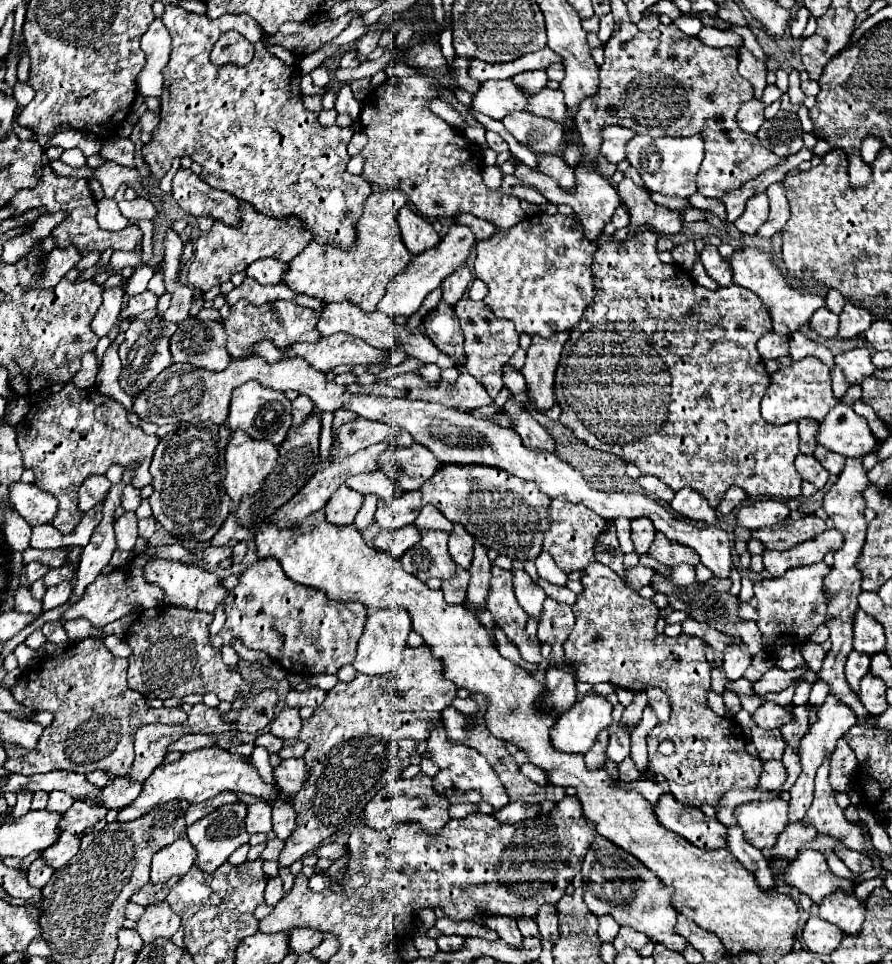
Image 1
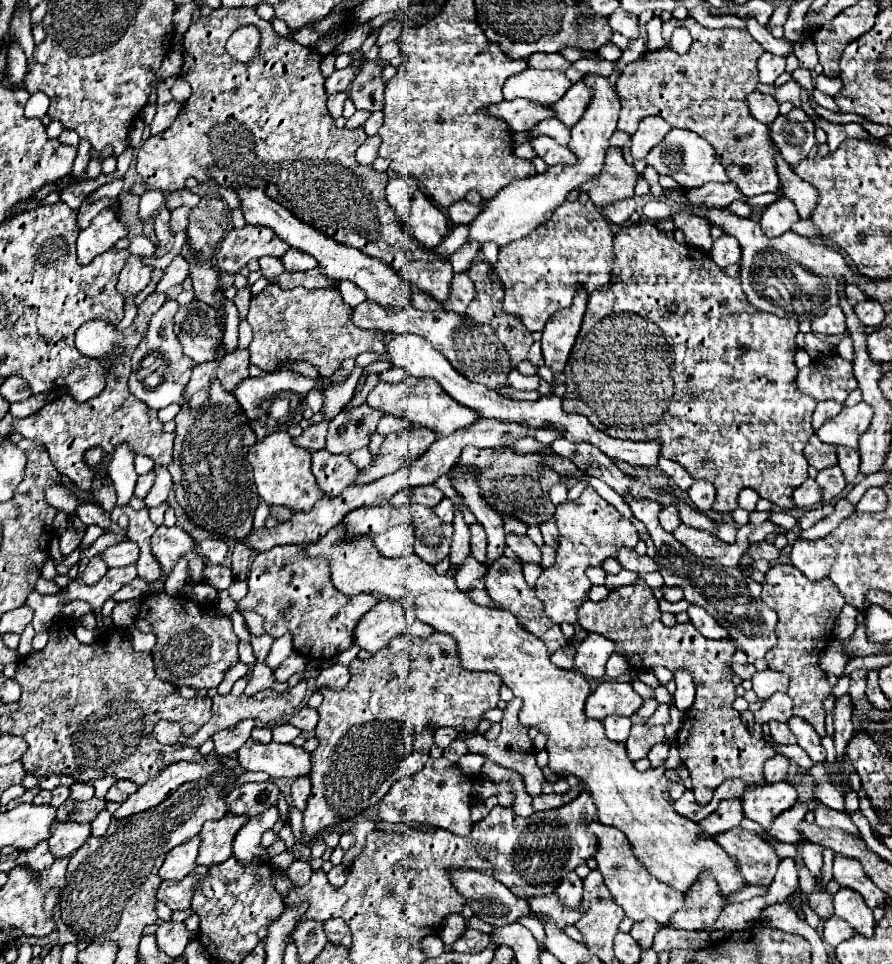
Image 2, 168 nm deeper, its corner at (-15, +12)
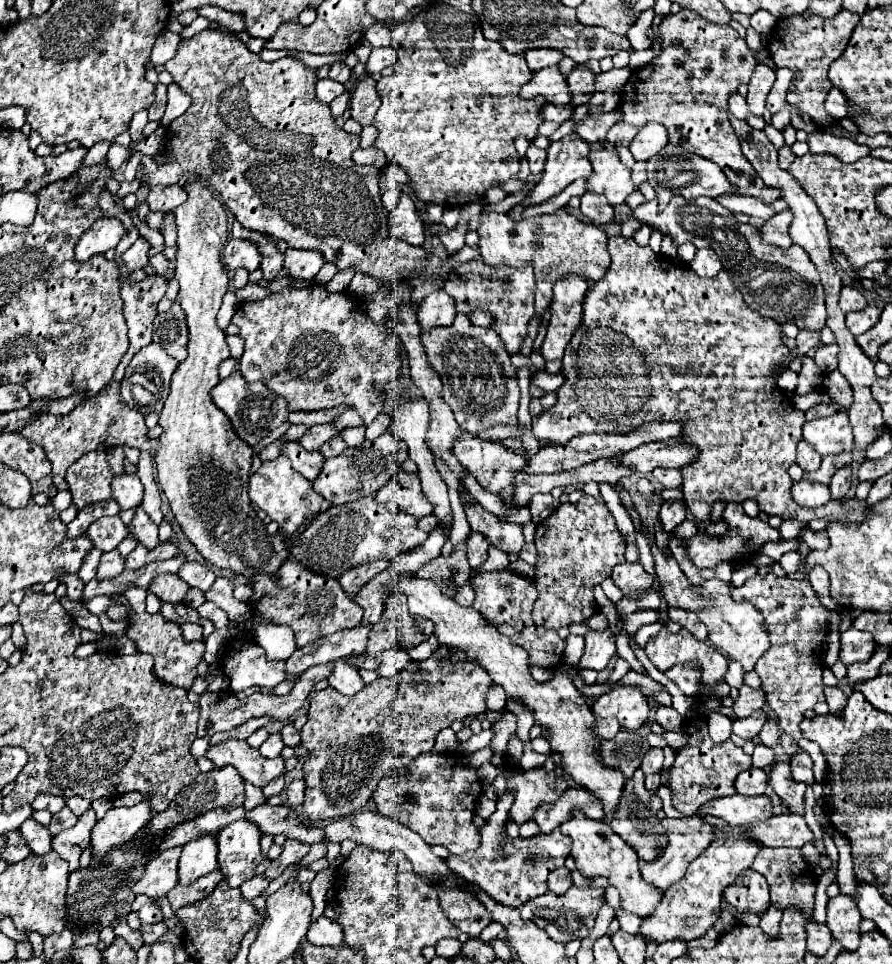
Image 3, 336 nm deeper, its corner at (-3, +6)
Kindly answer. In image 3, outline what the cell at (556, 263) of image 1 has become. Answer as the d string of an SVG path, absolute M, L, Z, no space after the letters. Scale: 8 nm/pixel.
M558 209L552 215L538 215L522 221L512 221L508 215L502 215L502 213L488 213L488 215L482 215L480 219L478 235L480 235L478 247L484 263L514 265L514 267L520 267L524 263L534 265L534 277L538 287L536 315L542 315L542 317L552 303L552 287L556 279L568 273L574 273L586 279L588 283L596 283L606 275L610 267L606 233L596 225L578 221L576 217L568 215L564 209Z

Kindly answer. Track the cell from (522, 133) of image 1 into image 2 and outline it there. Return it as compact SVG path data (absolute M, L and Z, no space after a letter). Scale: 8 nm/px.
M578 81L568 89L568 93L558 103L552 105L552 111L556 119L560 119L570 129L572 125L576 125L586 105L588 105L588 89L584 89L582 81Z

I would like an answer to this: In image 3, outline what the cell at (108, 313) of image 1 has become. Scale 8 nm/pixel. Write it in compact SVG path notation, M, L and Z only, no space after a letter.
M138 237L136 243L122 255L126 267L128 267L130 271L134 271L134 269L138 269L138 267L148 265L148 251L150 251L150 247L152 247L152 245L150 245L144 237Z

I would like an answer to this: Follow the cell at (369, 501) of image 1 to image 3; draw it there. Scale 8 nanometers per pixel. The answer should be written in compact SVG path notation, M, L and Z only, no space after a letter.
M360 425L360 427L346 427L346 431L342 431L342 439L346 441L346 445L358 447L358 445L364 443L364 431L366 431L364 425Z

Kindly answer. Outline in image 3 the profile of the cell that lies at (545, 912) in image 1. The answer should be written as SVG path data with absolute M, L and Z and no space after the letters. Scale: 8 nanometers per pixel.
M560 867L560 869L552 871L552 875L548 877L548 889L556 895L566 893L570 887L572 887L572 877L570 877L568 867Z

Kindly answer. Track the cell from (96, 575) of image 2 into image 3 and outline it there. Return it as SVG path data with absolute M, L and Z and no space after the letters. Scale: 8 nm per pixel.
M114 549L114 551L102 555L100 565L98 565L98 577L102 577L102 579L112 579L112 577L120 575L124 569L126 569L124 557Z

